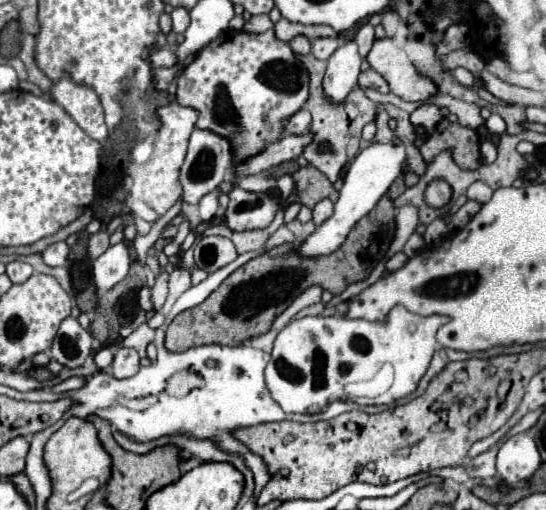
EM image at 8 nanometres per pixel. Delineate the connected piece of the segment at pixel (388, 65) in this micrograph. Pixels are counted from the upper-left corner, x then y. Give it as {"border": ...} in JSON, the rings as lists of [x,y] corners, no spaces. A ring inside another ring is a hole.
{"border":[[[385,36],[375,40],[365,60],[387,80],[391,92],[407,102],[427,100],[435,94],[435,84],[431,84],[431,80],[427,80],[425,76],[419,76],[407,54],[397,48],[393,38]]]}

